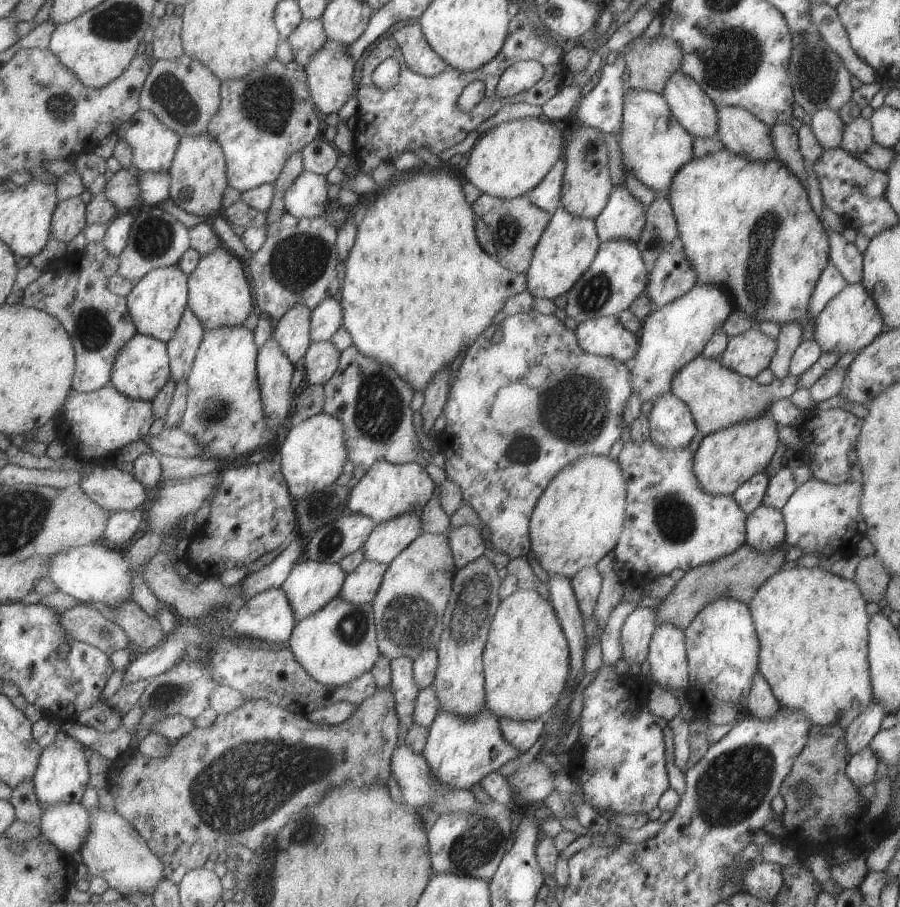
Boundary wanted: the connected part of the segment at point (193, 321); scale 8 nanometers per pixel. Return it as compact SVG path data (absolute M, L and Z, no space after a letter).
M186 306L174 335L166 342L170 378L175 384L186 380L203 331L194 312Z

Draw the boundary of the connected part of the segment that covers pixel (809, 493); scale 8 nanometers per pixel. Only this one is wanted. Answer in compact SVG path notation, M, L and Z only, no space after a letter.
M808 479L793 491L780 510L785 527L784 542L789 547L797 546L803 555L815 554L817 567L824 571L829 571L839 558L855 555L858 540L866 535L866 524L859 512L861 493L860 481L830 485Z

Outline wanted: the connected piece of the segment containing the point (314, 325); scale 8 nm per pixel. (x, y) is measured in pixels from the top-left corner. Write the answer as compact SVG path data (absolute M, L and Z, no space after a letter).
M338 297L323 299L310 310L310 342L329 341L341 325L342 308Z

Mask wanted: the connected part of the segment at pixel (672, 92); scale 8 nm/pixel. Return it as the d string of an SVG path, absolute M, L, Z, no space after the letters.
M677 71L664 84L662 95L675 120L693 138L718 138L716 106L694 80Z

